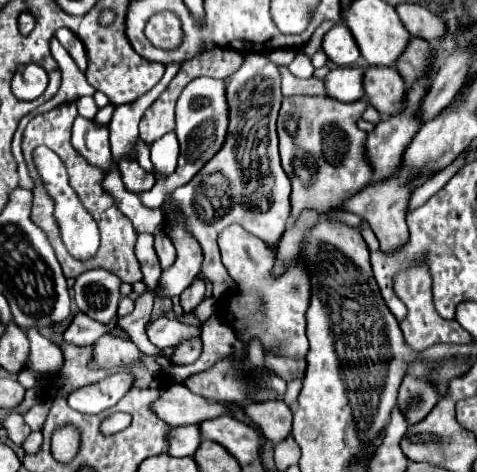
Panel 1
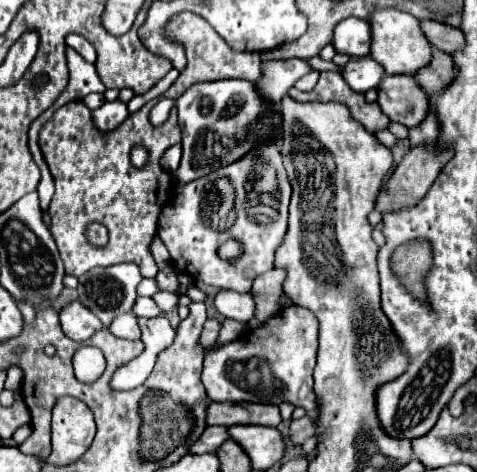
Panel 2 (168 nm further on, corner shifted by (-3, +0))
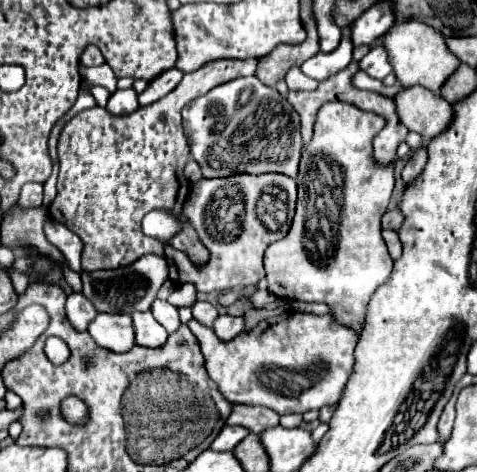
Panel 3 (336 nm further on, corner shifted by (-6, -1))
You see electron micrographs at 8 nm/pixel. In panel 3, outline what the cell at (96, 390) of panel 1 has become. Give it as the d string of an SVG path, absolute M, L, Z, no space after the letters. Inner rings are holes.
M134 312L132 324L134 324L134 340L138 346L148 348L164 346L168 332L152 318L152 312Z

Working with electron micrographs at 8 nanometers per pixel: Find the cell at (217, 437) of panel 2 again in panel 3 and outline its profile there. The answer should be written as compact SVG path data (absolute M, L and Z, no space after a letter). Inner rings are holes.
M224 426L218 438L212 442L212 450L234 450L246 436L248 430L244 426Z

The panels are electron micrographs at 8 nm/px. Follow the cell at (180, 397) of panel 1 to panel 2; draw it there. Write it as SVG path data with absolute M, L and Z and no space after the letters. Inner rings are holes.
M209 403L207 425L267 425L277 427L281 423L281 413L277 405L263 403Z

